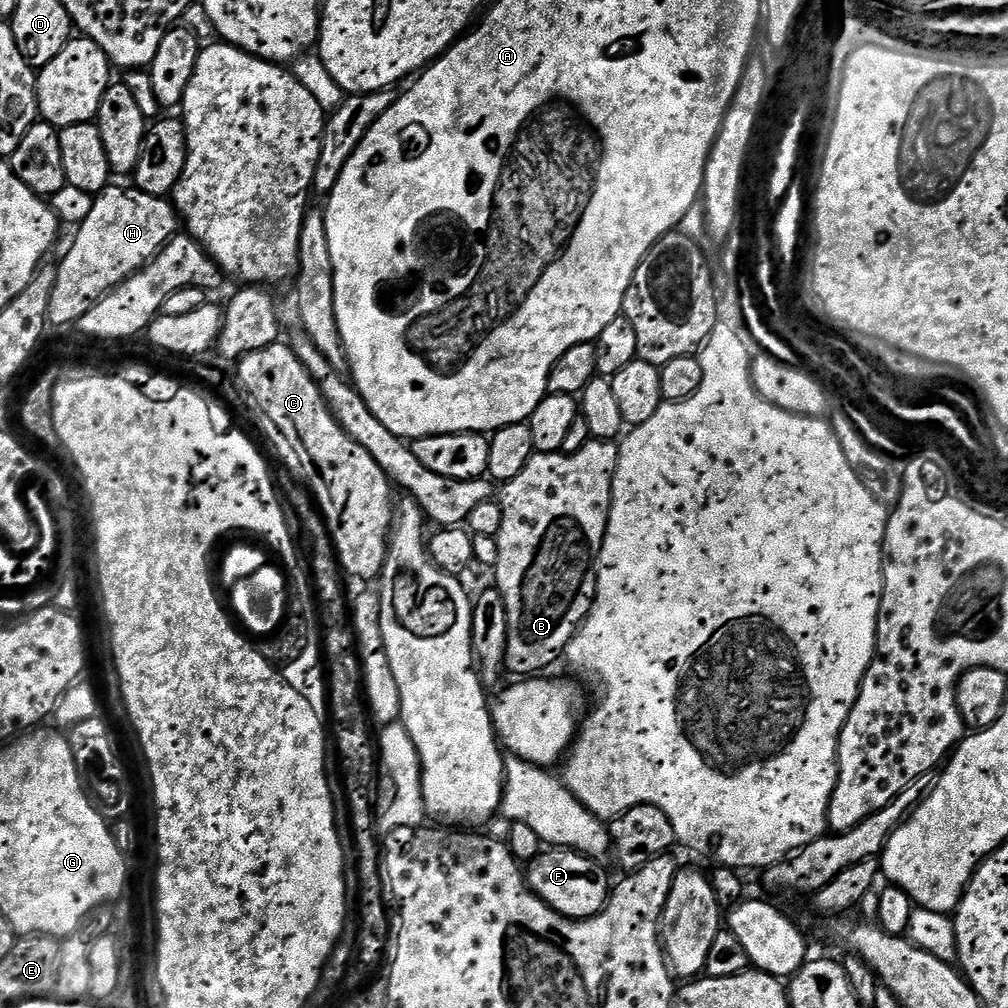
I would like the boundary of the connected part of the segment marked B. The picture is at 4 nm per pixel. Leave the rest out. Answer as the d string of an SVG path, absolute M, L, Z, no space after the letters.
M588 439L582 446L582 450L577 452L536 452L530 462L522 470L519 480L507 481L506 488L508 492L499 493L498 503L504 508L502 516L502 530L496 535L498 542L498 562L494 569L494 584L504 593L506 602L506 614L508 615L508 641L506 642L506 658L504 659L507 671L509 673L517 672L515 675L520 678L532 678L543 668L548 668L556 659L561 659L562 653L567 649L568 644L574 638L574 634L579 630L584 619L587 618L592 604L596 600L596 559L600 556L602 542L606 534L606 526L610 518L612 509L612 487L614 486L614 474L618 466L620 457L619 443L611 440Z

